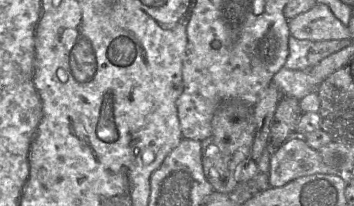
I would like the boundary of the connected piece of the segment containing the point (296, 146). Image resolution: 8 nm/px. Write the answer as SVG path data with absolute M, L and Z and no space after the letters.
M300 135L290 136L276 147L270 157L270 187L281 187L304 176L336 174L338 171L327 166L318 152L311 148Z

